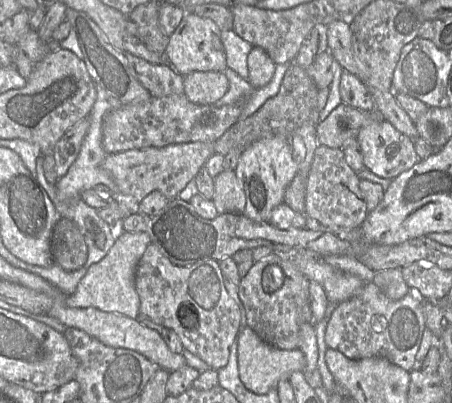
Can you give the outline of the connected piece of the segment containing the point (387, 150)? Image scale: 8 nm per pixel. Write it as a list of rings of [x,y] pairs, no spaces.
[[[385,119],[373,120],[357,134],[366,169],[393,180],[420,161],[414,141]]]

